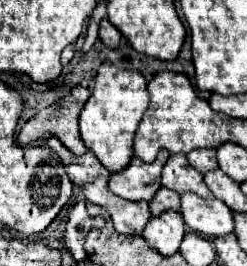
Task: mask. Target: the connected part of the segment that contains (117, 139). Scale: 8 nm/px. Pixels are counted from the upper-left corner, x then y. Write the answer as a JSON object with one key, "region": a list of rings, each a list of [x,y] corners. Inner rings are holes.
{"region":[[[108,61],[100,65],[94,91],[80,113],[80,135],[84,145],[110,173],[126,169],[130,157],[134,157],[134,133],[148,103],[150,97],[146,89],[146,79],[138,71],[122,71]]]}

